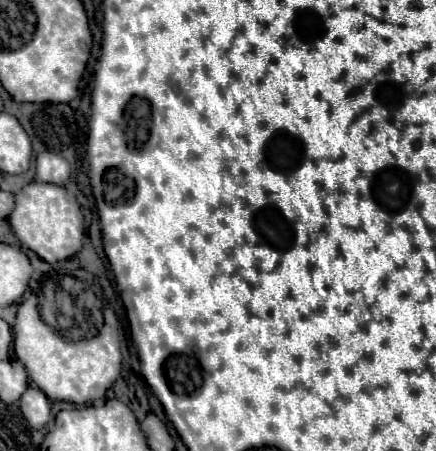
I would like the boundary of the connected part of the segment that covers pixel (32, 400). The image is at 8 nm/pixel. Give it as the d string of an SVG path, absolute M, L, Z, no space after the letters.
M31 385L21 395L21 411L25 419L31 423L31 427L35 429L45 427L51 419L51 403L45 397L45 393L41 393L41 389L37 389L35 385Z

